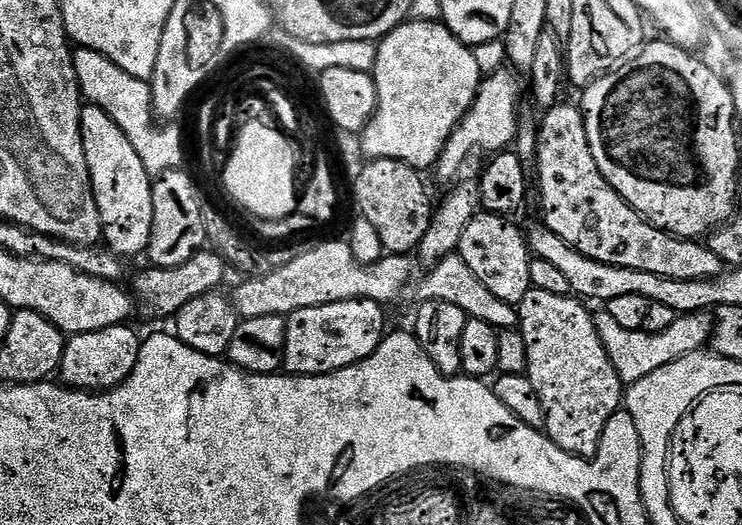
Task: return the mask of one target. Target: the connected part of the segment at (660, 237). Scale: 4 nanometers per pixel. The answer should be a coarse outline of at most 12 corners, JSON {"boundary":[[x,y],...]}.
{"boundary":[[583,111],[539,121],[542,222],[574,250],[662,278],[726,265],[638,215],[598,170]]}

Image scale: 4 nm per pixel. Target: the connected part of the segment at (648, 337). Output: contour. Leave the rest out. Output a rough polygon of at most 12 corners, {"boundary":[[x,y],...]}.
{"boundary":[[607,310],[598,338],[625,386],[701,351],[713,317],[677,315],[657,332],[626,330]]}

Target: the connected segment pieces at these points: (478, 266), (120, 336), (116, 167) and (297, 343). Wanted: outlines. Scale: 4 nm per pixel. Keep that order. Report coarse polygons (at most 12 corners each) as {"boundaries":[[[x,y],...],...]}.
{"boundaries":[[[481,211],[458,254],[502,302],[532,289],[533,257],[509,217]],[[128,324],[68,336],[67,387],[116,388],[138,362]],[[81,107],[100,234],[147,253],[154,179],[114,119]],[[377,300],[291,312],[283,371],[325,376],[386,335]]]}

